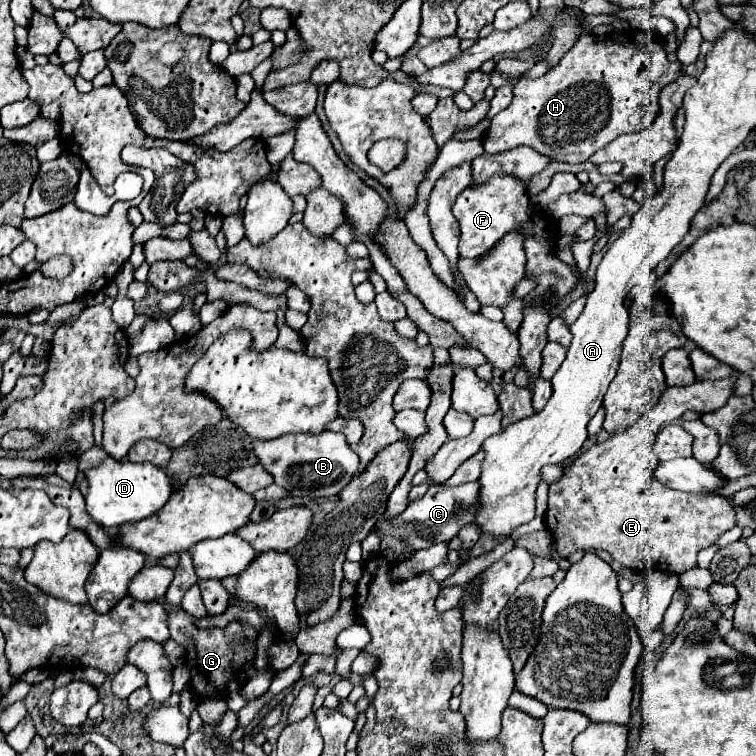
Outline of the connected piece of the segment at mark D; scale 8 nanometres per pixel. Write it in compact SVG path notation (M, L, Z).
M106 457L100 465L86 469L84 477L88 481L86 493L88 515L104 529L120 527L122 523L140 521L146 519L148 515L154 515L166 505L174 491L164 469L152 463L132 463L128 459L116 461L112 457Z

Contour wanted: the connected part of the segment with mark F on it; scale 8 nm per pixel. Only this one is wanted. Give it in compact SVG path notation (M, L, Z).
M498 175L496 179L490 179L484 183L484 187L466 187L452 205L454 217L460 223L460 245L458 251L462 257L482 257L496 245L506 233L520 231L524 235L524 251L526 251L526 275L524 279L534 279L536 287L534 291L524 299L524 307L530 305L530 297L544 299L546 295L556 295L554 301L550 301L550 309L556 311L556 307L564 301L564 297L578 285L578 275L574 269L566 263L562 263L554 255L556 239L558 239L558 227L554 227L552 215L548 217L542 211L534 211L530 207L528 193L524 189L524 183L520 179L508 179L508 175Z

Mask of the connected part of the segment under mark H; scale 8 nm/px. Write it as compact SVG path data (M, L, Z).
M644 31L608 33L608 35L582 35L576 45L562 57L560 65L550 69L540 79L514 79L514 99L490 123L490 135L484 137L486 153L502 153L518 145L528 145L534 151L550 157L552 161L584 163L588 157L606 147L622 133L634 133L650 127L660 113L660 91L682 75L682 65L668 61L664 45L648 37Z

